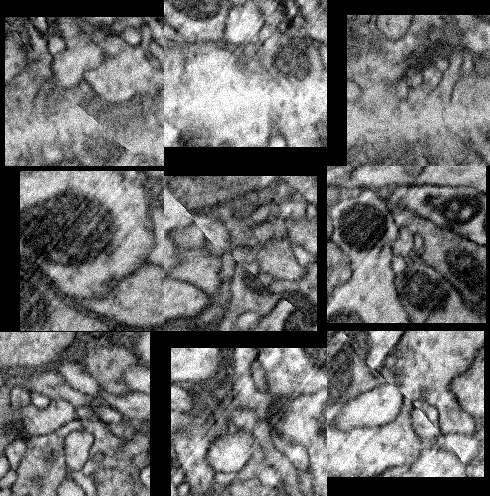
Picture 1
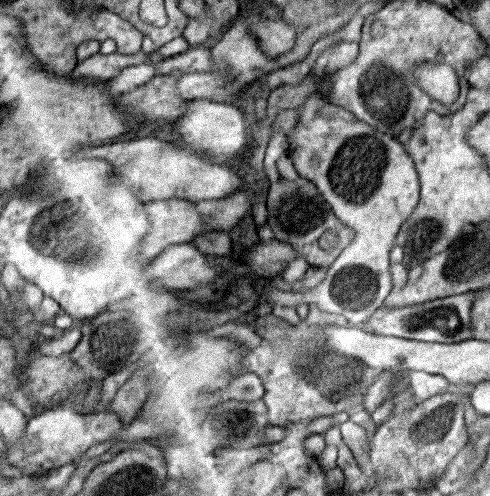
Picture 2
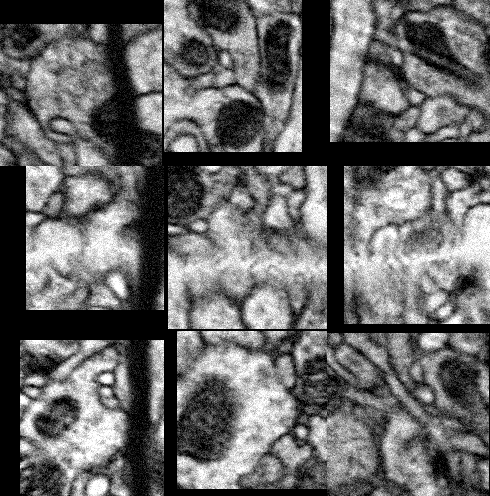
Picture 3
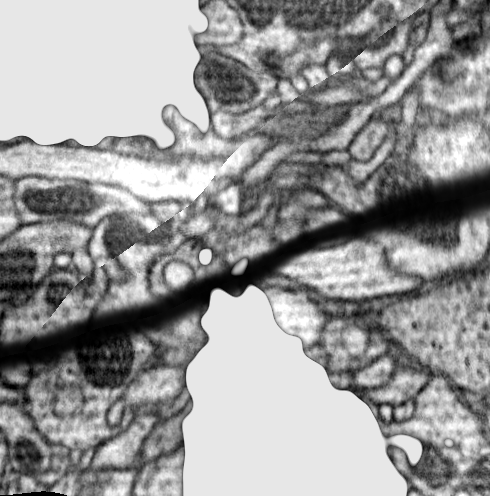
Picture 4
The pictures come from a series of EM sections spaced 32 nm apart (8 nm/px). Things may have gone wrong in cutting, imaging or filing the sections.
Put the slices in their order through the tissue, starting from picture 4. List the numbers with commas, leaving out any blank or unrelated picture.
4, 3, 2, 1

